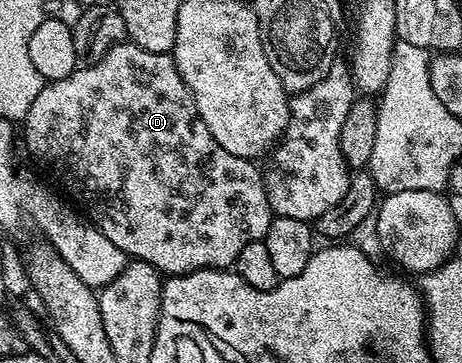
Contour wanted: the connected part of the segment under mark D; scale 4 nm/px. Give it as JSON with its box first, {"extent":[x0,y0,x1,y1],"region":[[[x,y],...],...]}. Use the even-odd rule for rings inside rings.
{"extent":[22,41,274,276],"region":[[[131,41],[114,45],[114,49],[110,49],[110,53],[102,57],[102,61],[77,66],[76,70],[71,71],[66,77],[45,82],[42,93],[34,97],[34,105],[30,105],[26,117],[22,120],[22,127],[24,143],[28,146],[29,153],[81,203],[79,206],[90,222],[133,260],[146,261],[165,276],[231,268],[244,246],[250,245],[250,241],[263,239],[266,229],[270,229],[272,224],[274,216],[270,201],[266,197],[266,185],[261,168],[256,168],[257,164],[253,160],[226,153],[226,149],[222,149],[222,145],[214,141],[214,133],[206,129],[206,121],[202,121],[202,113],[198,113],[198,105],[186,81],[182,81],[171,54],[150,53]]]}

